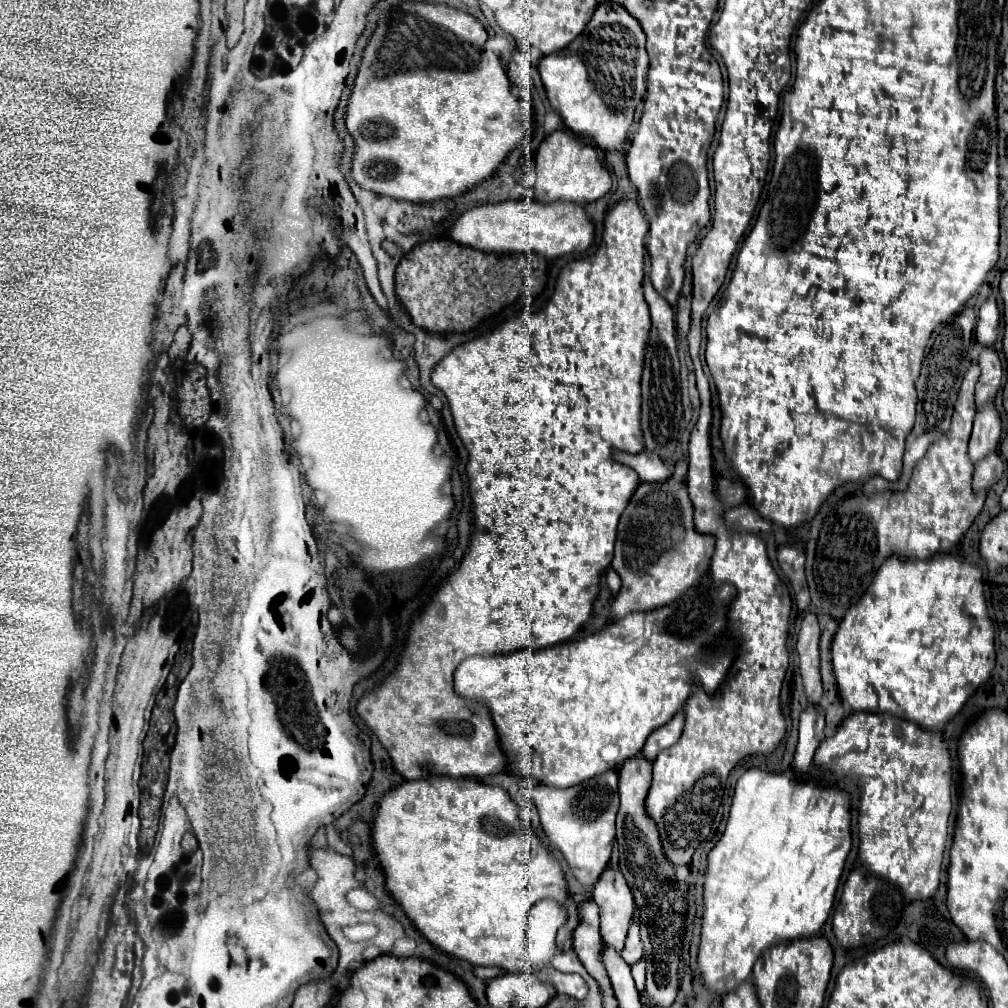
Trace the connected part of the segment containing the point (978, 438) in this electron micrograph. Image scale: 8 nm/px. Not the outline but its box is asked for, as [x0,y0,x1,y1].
[970,402,1002,464]

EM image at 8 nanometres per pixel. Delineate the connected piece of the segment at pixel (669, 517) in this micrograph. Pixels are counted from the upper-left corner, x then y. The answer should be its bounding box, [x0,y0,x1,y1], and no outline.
[612,460,714,620]

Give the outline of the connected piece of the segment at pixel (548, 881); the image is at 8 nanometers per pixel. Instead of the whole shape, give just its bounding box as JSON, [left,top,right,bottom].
[372,776,580,972]

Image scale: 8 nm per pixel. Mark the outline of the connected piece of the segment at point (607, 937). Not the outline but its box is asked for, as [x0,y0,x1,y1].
[594,868,634,952]

